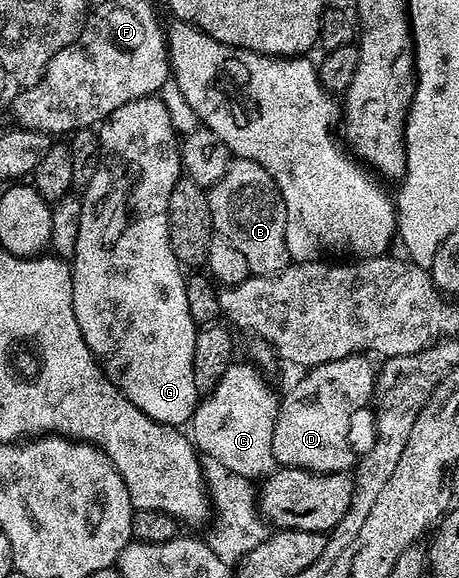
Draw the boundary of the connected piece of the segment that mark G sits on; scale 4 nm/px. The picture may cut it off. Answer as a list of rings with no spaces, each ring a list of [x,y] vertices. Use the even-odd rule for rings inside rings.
[[[156,95],[144,96],[138,100],[127,102],[119,106],[109,119],[104,121],[99,128],[100,160],[95,176],[83,190],[81,196],[81,217],[79,218],[79,242],[75,242],[75,254],[71,258],[73,269],[73,309],[75,318],[79,322],[79,330],[87,342],[93,355],[101,361],[102,367],[107,369],[108,376],[113,384],[116,384],[122,393],[139,410],[143,410],[153,421],[173,427],[186,425],[195,413],[199,403],[199,393],[195,386],[194,378],[194,350],[197,341],[199,325],[191,318],[191,310],[187,308],[187,290],[185,289],[186,273],[183,265],[177,261],[171,250],[171,238],[169,237],[169,203],[171,202],[171,190],[175,190],[175,182],[182,179],[181,146],[179,132],[173,129],[173,116],[163,101],[157,100]],[[113,361],[119,361],[115,368],[111,368]]]

